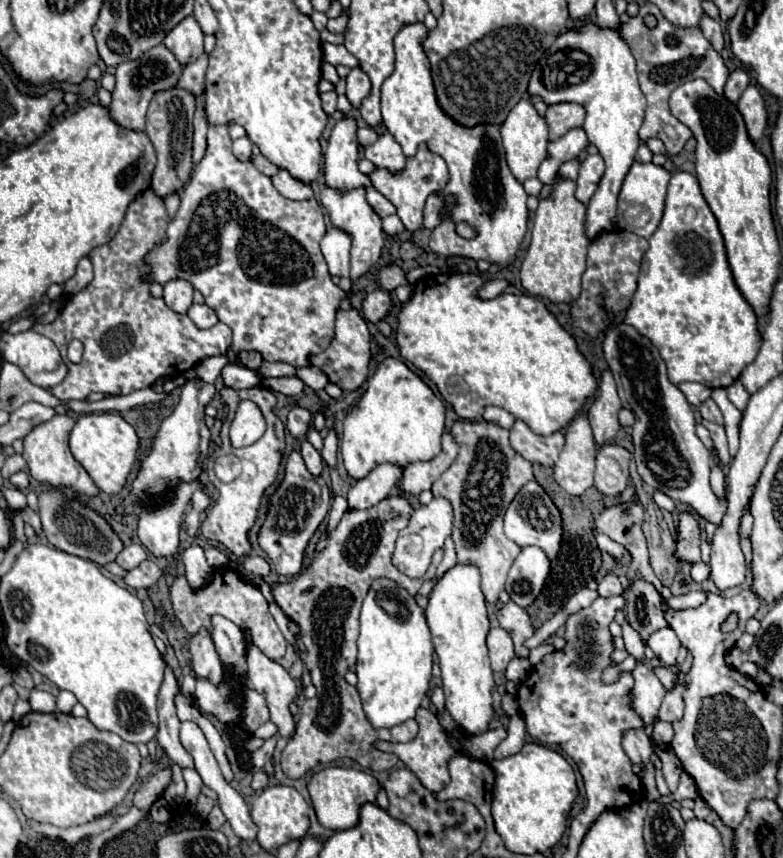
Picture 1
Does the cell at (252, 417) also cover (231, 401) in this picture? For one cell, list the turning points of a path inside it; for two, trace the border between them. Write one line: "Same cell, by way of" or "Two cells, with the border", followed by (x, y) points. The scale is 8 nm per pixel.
Two cells, with the border (251, 445), (255, 444), (266, 431), (266, 421), (257, 404), (250, 402), (250, 400), (242, 401), (238, 406), (236, 417), (229, 429)

